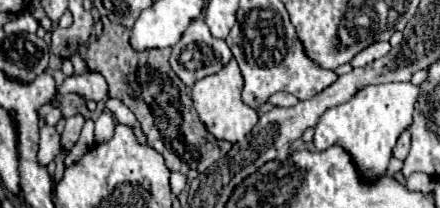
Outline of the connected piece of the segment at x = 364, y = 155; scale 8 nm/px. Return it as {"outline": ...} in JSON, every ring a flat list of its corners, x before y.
{"outline":[[410,82,368,86,366,90,360,90,350,102,330,108,326,114,322,114,314,134,314,148,316,150,326,150,330,146,344,148,350,154,352,164,356,166,360,176,372,184,386,174,388,162,392,158,392,148,400,132,406,130,412,122,416,98,418,86,412,86]]}

